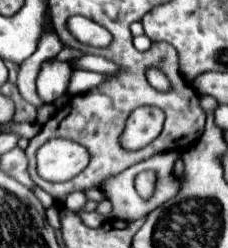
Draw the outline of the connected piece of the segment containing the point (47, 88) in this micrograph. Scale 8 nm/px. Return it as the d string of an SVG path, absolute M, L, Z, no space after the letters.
M53 60L51 64L43 64L43 70L39 72L37 76L37 94L43 102L53 102L57 100L61 94L67 92L67 82L69 82L69 76L71 76L71 66L67 62L59 62L59 60Z

